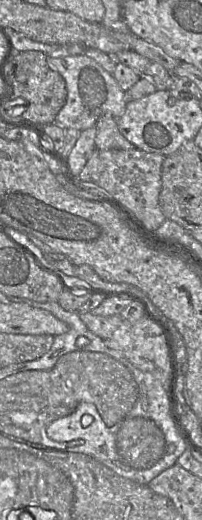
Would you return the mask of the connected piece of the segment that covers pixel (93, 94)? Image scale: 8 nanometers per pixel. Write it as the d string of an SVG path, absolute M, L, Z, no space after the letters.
M85 54L63 57L47 57L51 70L58 72L65 81L67 99L57 114L54 123L64 129L83 131L96 125L98 118L111 113L115 118L121 117L126 108L126 92L118 85L112 74L104 70L97 62Z

